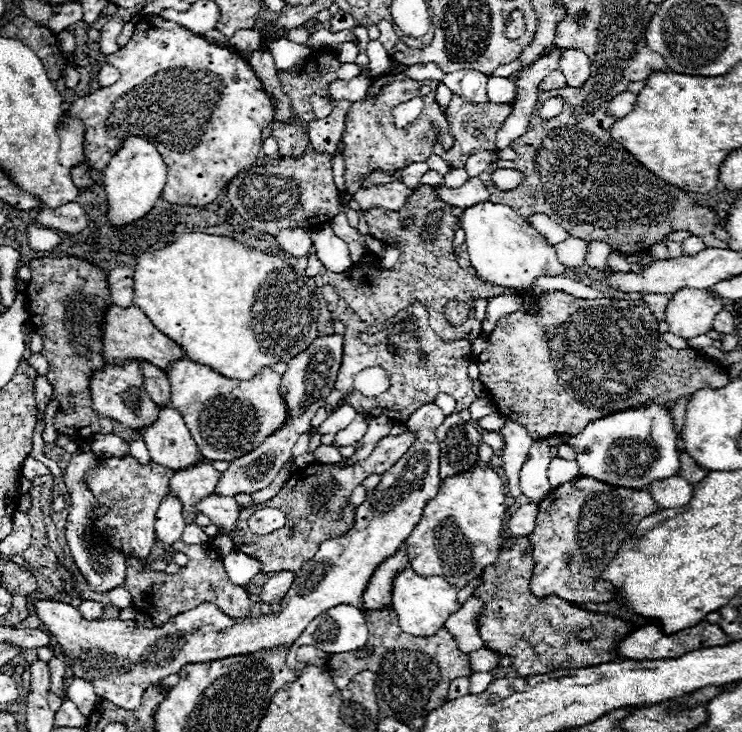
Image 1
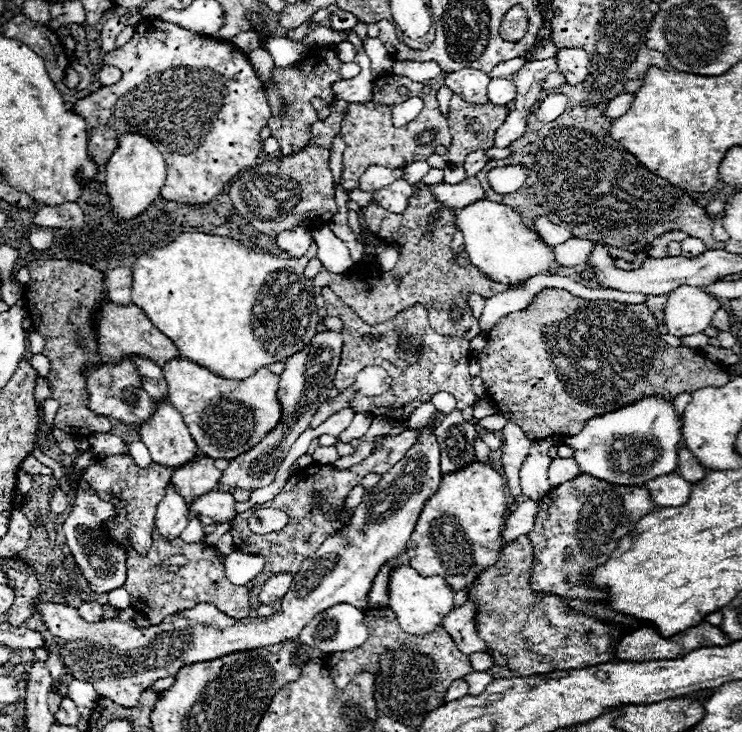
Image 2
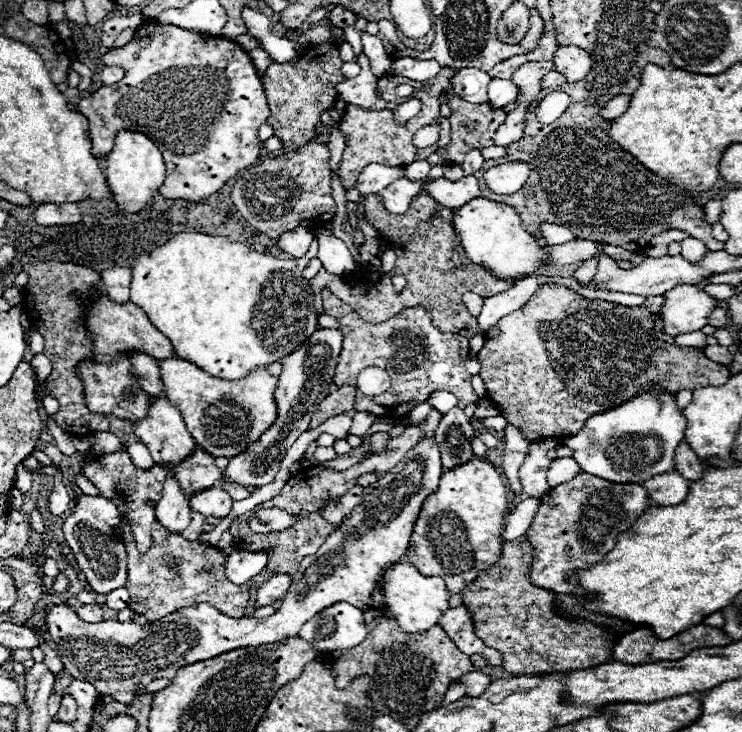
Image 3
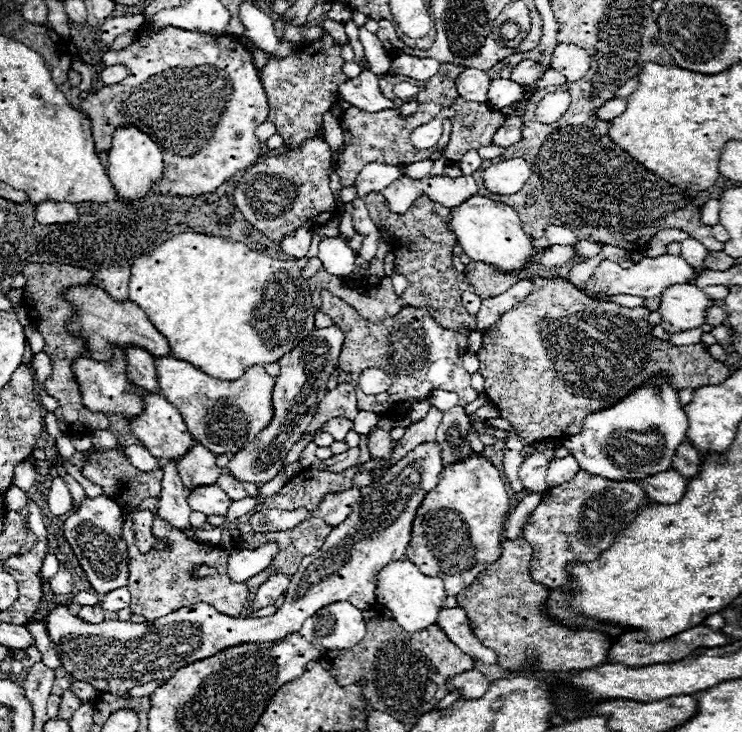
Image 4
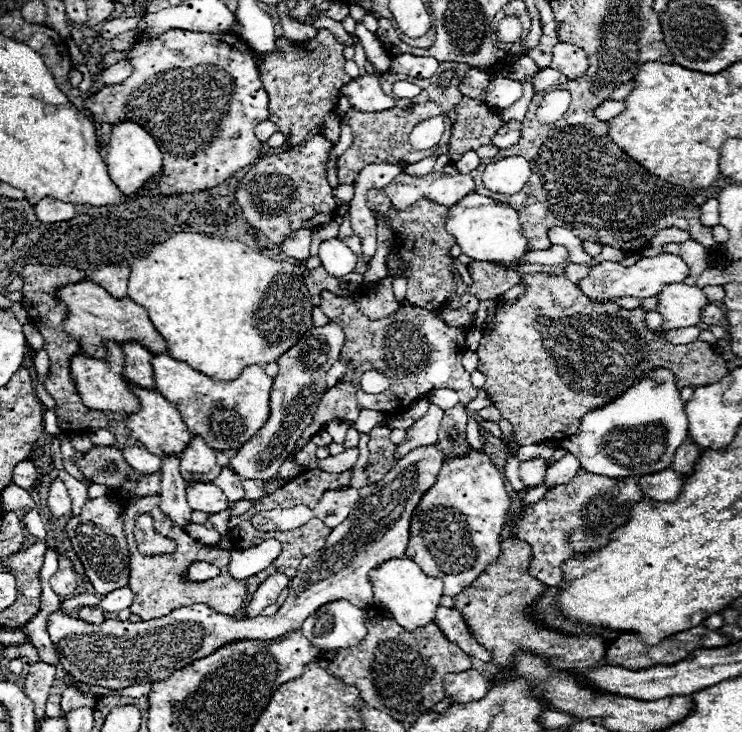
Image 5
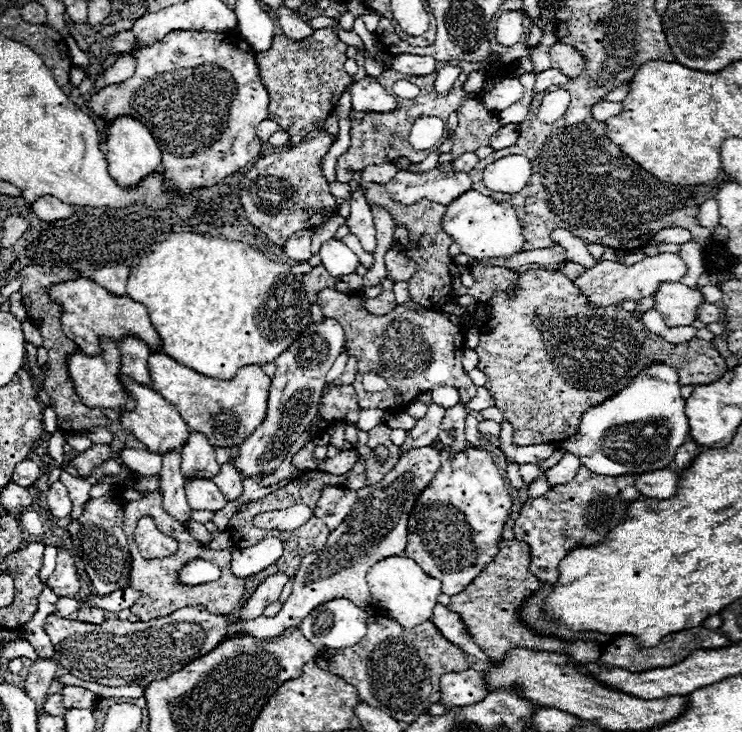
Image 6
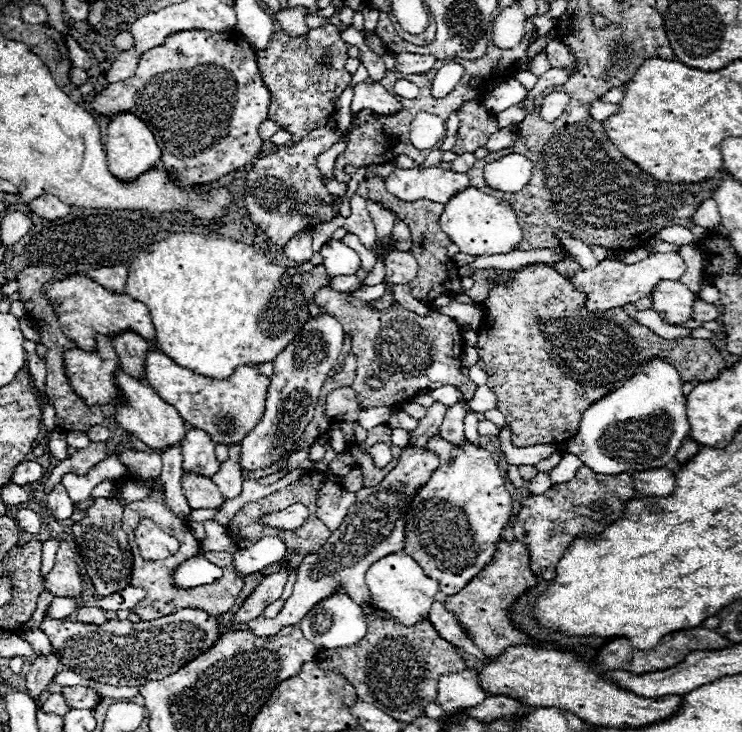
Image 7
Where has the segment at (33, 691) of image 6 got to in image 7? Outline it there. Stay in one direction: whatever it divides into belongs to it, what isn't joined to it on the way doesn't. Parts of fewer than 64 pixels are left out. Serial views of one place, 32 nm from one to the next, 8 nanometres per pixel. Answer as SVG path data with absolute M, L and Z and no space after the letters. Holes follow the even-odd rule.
M38 654L32 660L30 672L26 674L26 688L32 696L38 696L46 690L46 686L52 682L54 674L58 672L58 656L56 654Z

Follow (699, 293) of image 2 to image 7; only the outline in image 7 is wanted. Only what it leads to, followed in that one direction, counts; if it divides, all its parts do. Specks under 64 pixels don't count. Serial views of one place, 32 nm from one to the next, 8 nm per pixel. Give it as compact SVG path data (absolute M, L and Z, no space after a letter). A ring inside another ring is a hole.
M662 280L650 298L652 310L656 310L664 322L678 324L690 320L696 296L680 280Z

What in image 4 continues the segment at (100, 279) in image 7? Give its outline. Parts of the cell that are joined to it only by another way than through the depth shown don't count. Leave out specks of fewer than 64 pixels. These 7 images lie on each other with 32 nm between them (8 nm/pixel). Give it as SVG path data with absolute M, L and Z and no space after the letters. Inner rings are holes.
M116 266L116 268L104 268L94 272L94 282L102 290L106 290L114 300L128 300L128 282L130 282L130 268L128 266Z

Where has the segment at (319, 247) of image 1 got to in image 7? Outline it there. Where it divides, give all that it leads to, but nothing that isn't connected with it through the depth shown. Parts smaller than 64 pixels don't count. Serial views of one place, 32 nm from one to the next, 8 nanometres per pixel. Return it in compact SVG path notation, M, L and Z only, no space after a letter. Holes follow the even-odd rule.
M328 240L322 246L320 254L324 258L324 268L328 276L352 276L360 270L358 254L340 240Z

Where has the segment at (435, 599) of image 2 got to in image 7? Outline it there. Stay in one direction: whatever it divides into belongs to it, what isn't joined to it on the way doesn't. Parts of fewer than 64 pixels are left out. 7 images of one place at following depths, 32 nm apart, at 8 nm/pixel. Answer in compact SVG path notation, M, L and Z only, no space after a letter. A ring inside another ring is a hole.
M390 554L370 566L366 572L366 586L370 588L370 606L388 612L404 626L414 626L422 620L428 620L434 594L440 590L438 582L428 578L422 568L406 554Z

